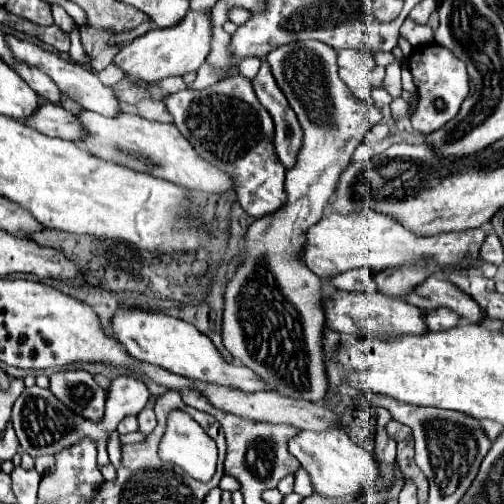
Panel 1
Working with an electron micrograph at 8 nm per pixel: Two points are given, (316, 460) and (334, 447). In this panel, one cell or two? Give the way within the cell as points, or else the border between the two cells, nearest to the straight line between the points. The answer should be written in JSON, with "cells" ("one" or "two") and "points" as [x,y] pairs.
{"cells":"one","points":[[323,447]]}

